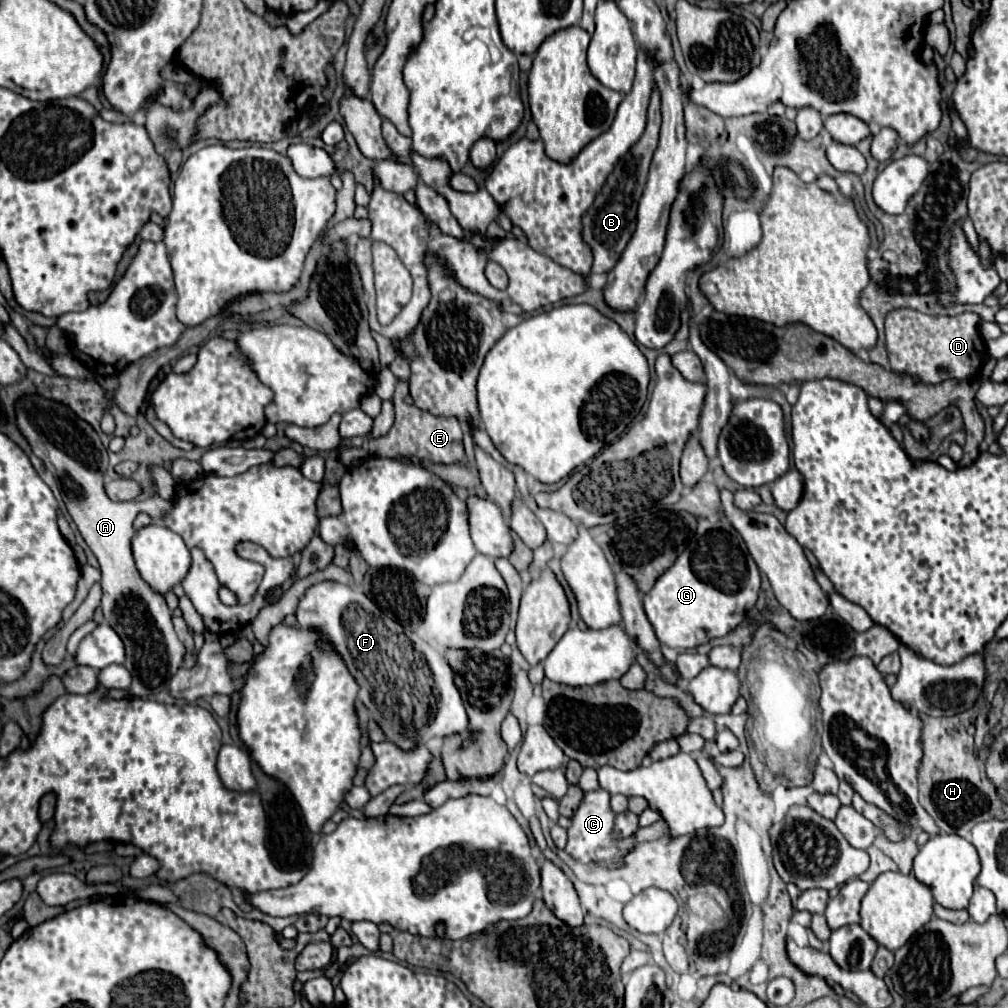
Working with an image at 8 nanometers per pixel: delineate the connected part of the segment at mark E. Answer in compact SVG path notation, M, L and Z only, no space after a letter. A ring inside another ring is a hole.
M397 381L393 395L395 405L395 423L387 435L369 439L369 453L377 457L397 457L411 455L421 461L431 463L459 463L465 455L463 451L463 429L457 417L437 417L429 411L423 411L415 405L407 405L405 397L409 395L409 381Z

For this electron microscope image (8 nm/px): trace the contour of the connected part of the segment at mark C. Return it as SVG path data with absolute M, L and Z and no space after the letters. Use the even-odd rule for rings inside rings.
M599 787L595 791L585 791L577 811L571 817L571 827L567 829L567 847L565 847L565 851L573 859L577 859L579 863L591 863L591 861L597 861L595 851L599 847L613 847L617 853L611 859L611 863L607 863L607 865L609 867L621 867L625 855L629 855L635 849L635 845L637 845L635 833L625 837L625 839L615 837L615 811L611 809L611 795L609 795L609 791L605 791L603 787Z

